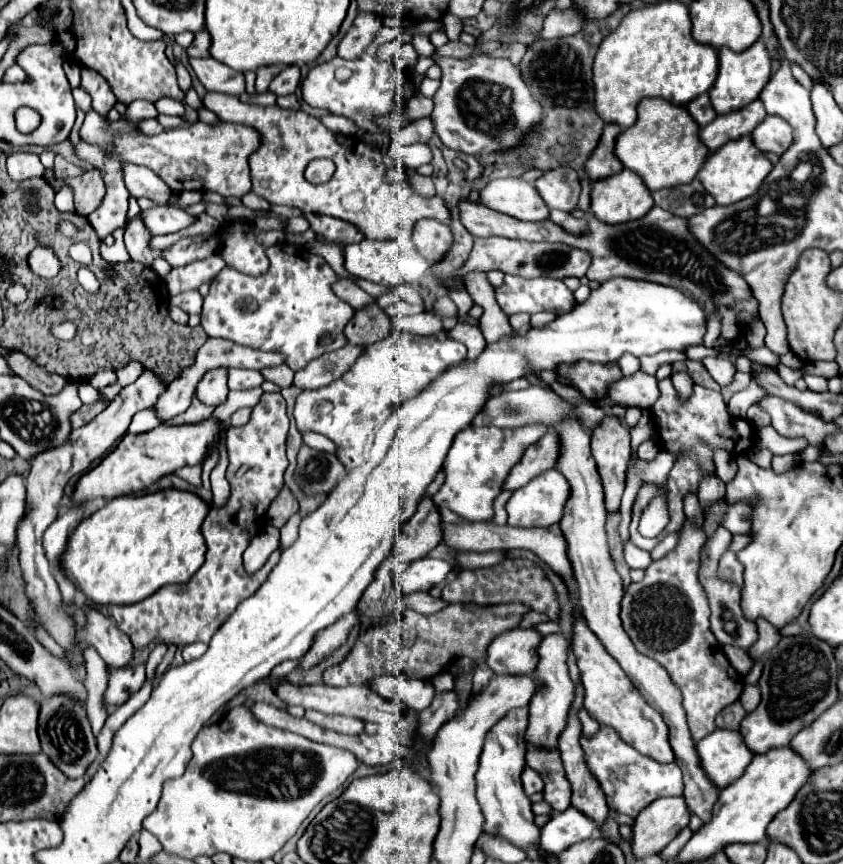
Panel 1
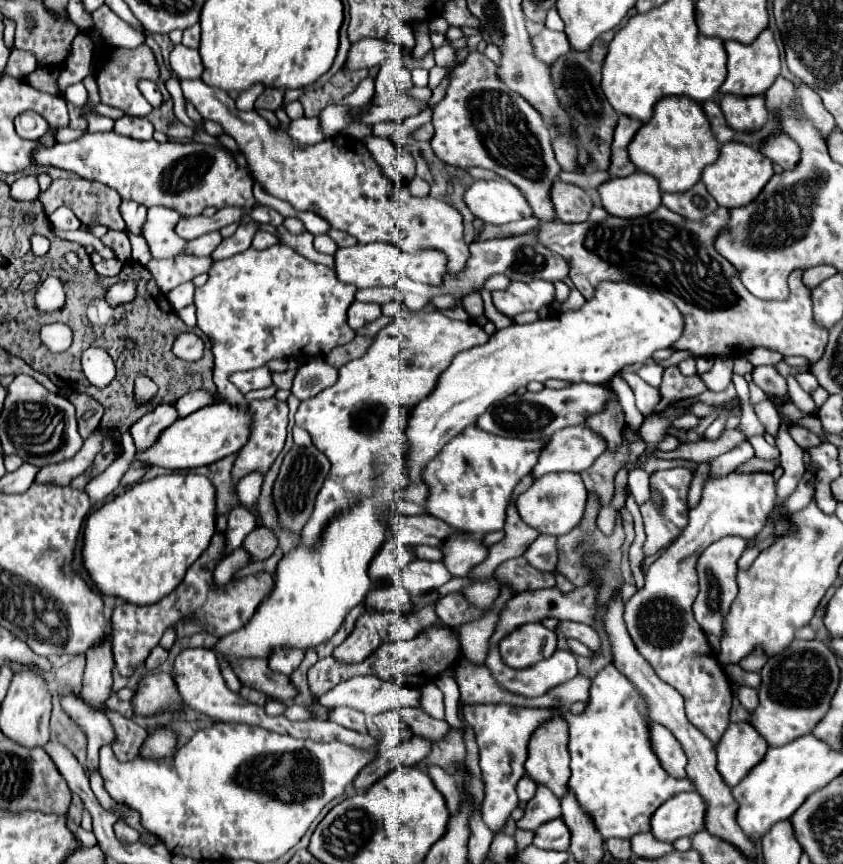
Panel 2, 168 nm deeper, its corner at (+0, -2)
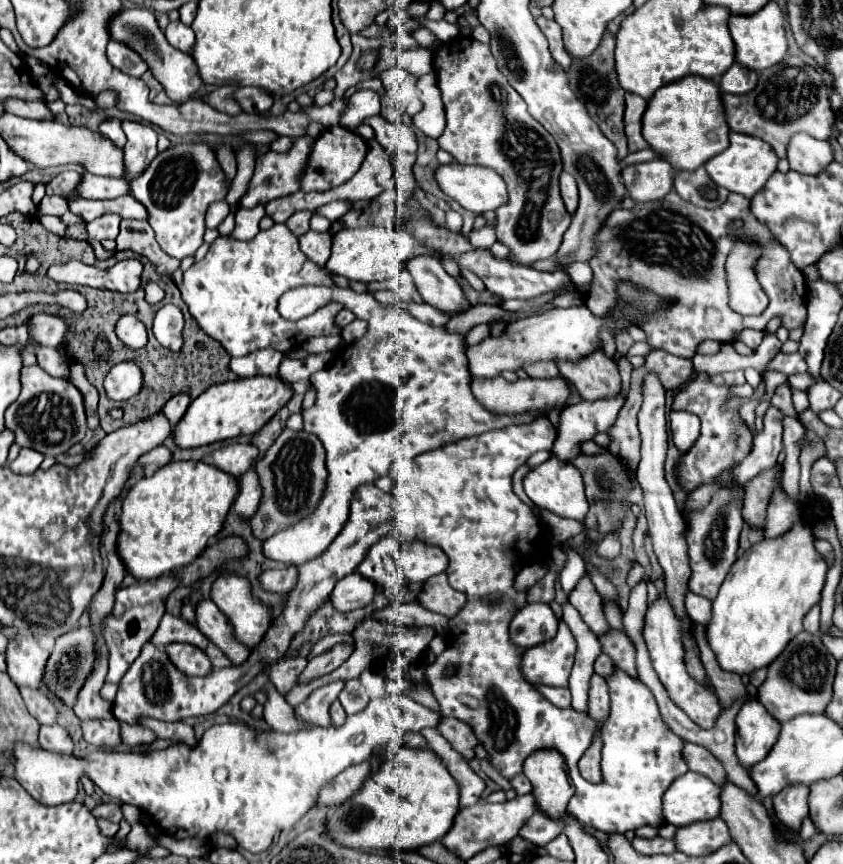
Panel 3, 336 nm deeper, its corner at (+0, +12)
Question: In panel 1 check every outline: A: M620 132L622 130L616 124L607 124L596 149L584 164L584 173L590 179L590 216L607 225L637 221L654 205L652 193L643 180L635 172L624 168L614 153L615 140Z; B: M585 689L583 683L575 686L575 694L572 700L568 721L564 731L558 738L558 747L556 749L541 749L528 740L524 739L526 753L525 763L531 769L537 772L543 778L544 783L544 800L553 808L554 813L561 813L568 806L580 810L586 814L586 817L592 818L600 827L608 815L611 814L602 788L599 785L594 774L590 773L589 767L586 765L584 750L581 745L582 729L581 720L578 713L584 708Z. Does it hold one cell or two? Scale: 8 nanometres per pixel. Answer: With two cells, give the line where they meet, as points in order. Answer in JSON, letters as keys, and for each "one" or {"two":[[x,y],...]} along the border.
{"A":{"two":[[624,169],[618,173],[590,181]]},"B":{"two":[[556,748],[560,751],[561,765],[569,782],[570,804]]}}

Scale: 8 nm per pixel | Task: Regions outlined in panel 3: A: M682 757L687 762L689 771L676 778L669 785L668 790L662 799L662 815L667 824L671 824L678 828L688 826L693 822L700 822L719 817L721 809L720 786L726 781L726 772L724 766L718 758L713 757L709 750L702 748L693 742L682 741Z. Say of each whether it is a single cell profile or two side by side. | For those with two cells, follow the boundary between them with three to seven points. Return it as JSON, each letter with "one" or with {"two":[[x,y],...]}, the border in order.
{"A":{"two":[[689,771],[701,773],[719,786]]}}

